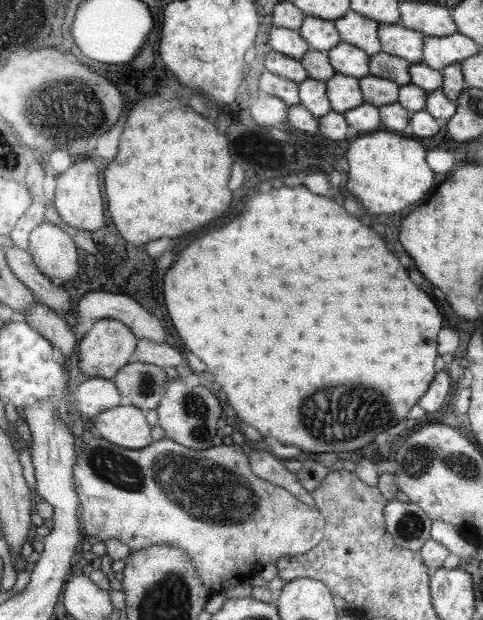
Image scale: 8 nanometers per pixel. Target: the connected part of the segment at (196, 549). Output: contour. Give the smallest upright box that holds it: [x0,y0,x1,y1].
[75,436,325,593]

